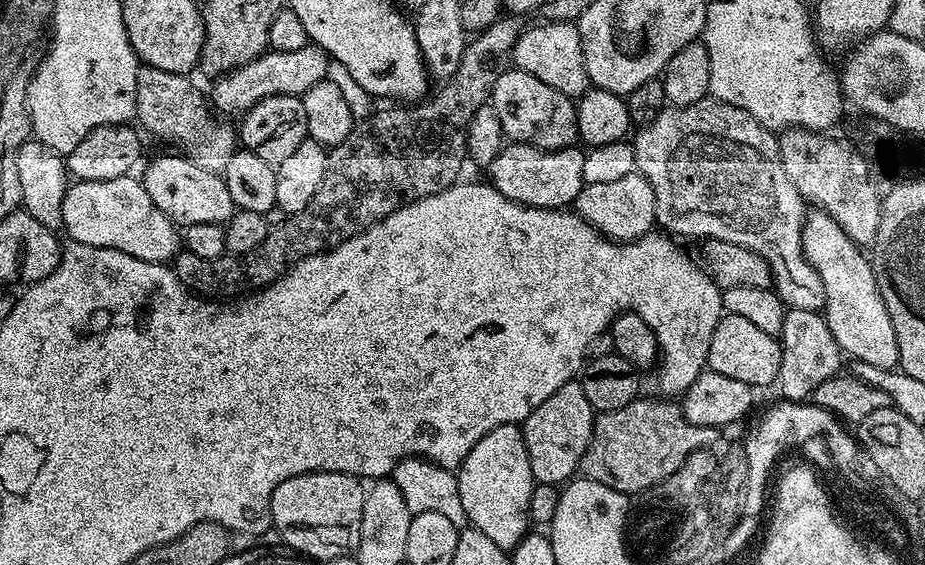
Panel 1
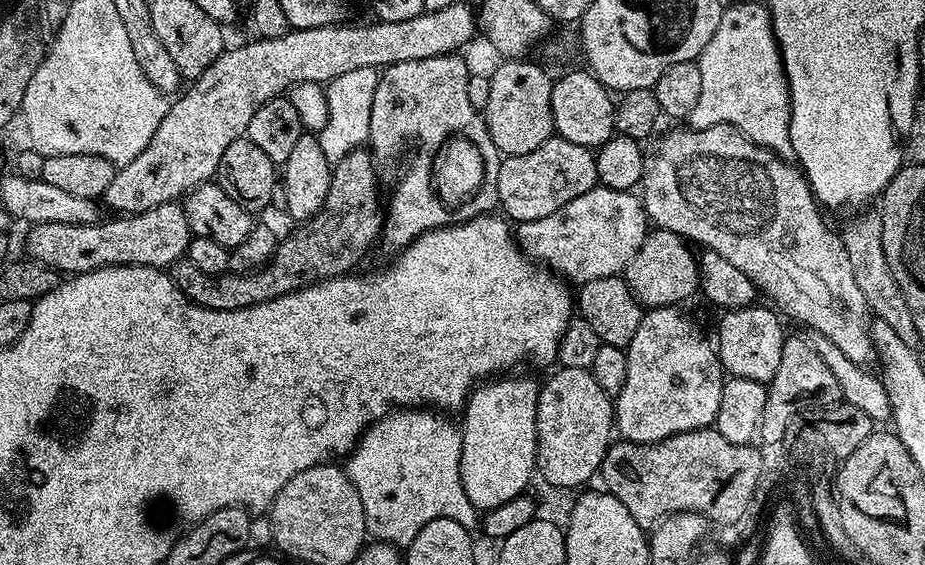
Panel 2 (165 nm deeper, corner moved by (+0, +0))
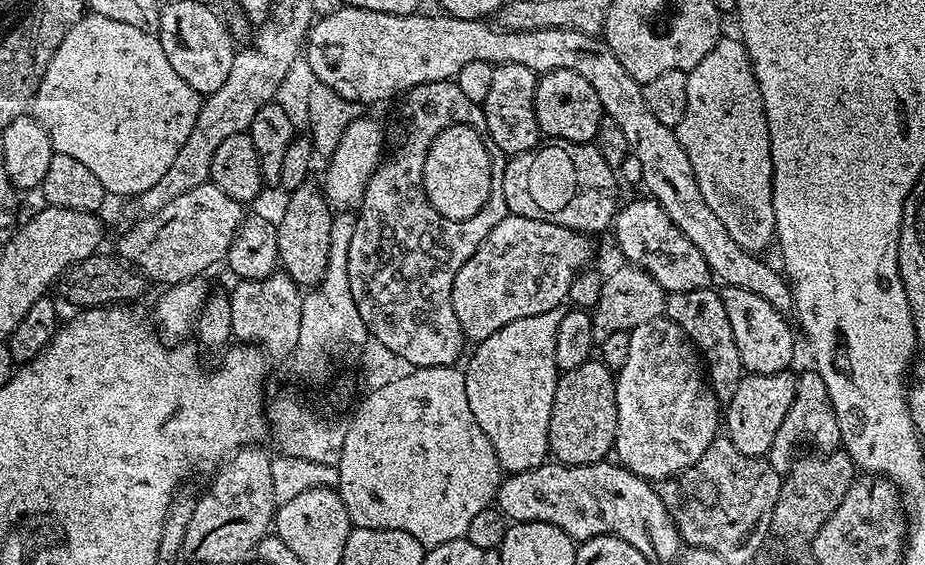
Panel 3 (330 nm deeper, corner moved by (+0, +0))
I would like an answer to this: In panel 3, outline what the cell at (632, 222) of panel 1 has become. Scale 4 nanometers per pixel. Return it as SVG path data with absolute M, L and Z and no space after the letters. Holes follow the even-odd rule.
M504 214L482 236L478 250L474 250L462 270L458 270L452 283L452 309L454 314L458 314L465 337L469 341L479 342L502 330L502 326L518 322L518 318L534 318L534 314L546 314L546 310L561 307L568 300L570 282L574 282L576 275L593 263L592 240L591 235L575 232L554 222Z

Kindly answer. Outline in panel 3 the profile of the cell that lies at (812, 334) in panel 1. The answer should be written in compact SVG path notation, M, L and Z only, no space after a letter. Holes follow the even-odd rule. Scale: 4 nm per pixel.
M808 370L796 376L794 402L786 418L782 418L782 426L778 426L778 434L774 434L774 442L770 442L770 450L766 457L768 463L774 466L776 472L787 473L794 463L792 455L803 440L809 440L816 447L813 449L820 454L835 452L841 447L836 411L832 408L828 397L826 382L822 382L822 378L815 370Z

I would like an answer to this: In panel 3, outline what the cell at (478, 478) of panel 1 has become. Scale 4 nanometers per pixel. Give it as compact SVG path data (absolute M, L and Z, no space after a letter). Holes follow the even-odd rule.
M563 307L554 310L546 310L546 314L534 314L534 318L518 318L518 322L510 322L510 326L502 326L502 330L498 330L494 334L490 334L490 338L479 341L475 345L476 348L472 352L472 357L468 360L468 368L463 369L466 378L466 402L470 406L470 414L474 414L474 418L478 422L478 426L482 426L482 434L486 434L486 438L490 438L490 442L494 448L496 461L499 462L501 469L505 473L511 474L521 472L522 470L530 470L538 467L539 464L545 463L549 459L548 435L550 434L550 410L554 406L554 390L556 383L560 380L561 373L558 371L554 362L554 338L558 334L558 322L562 322L565 309Z

